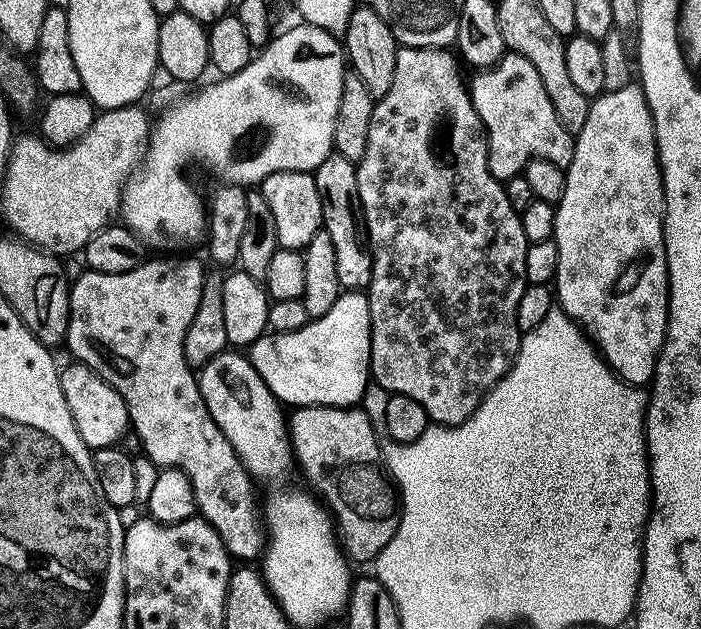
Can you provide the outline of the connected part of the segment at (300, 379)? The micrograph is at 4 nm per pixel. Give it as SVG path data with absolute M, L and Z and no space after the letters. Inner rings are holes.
M325 322L309 327L295 338L284 339L271 334L261 334L243 345L242 359L258 375L265 378L288 376L293 372L292 388L296 391L297 405L317 404L319 400L344 402L364 384L369 375L371 323L336 324ZM292 360L292 368L288 365Z

